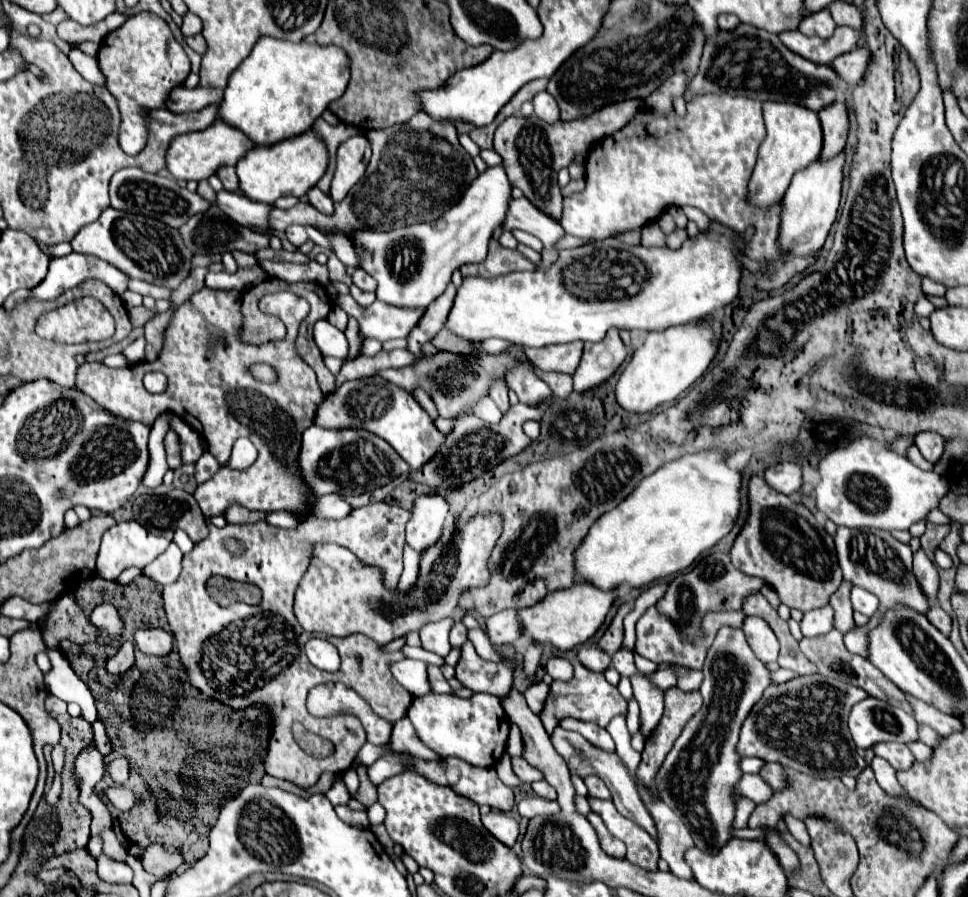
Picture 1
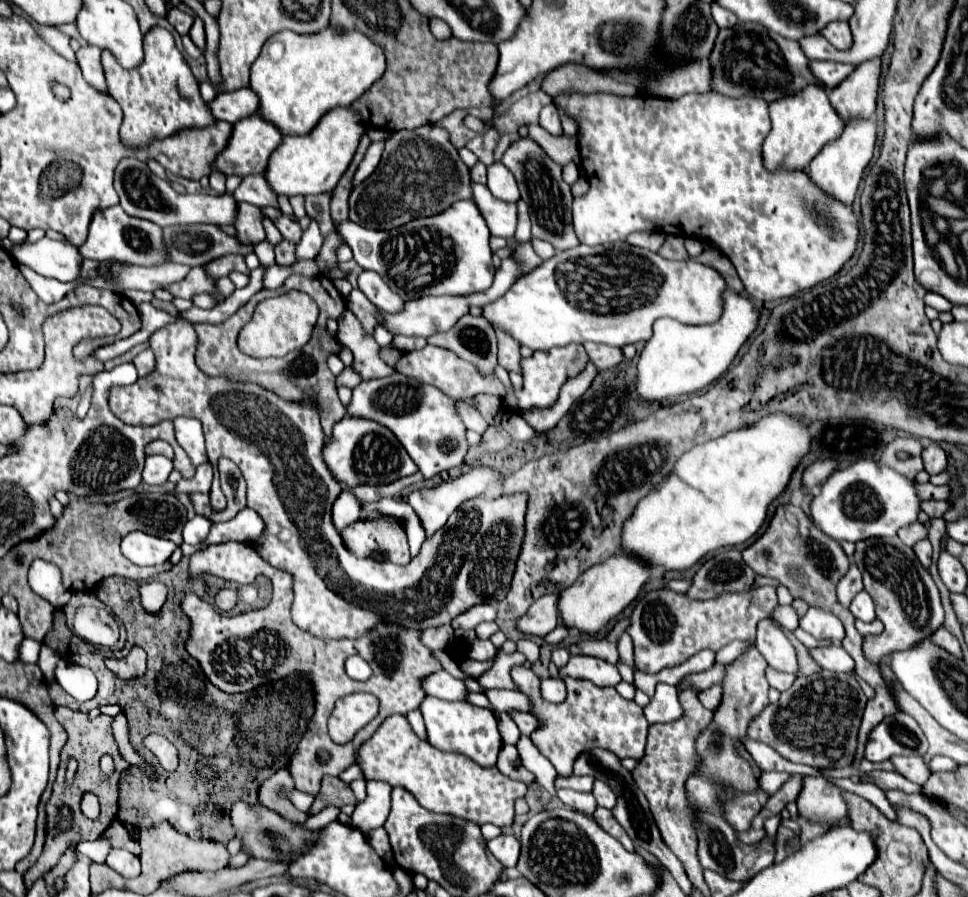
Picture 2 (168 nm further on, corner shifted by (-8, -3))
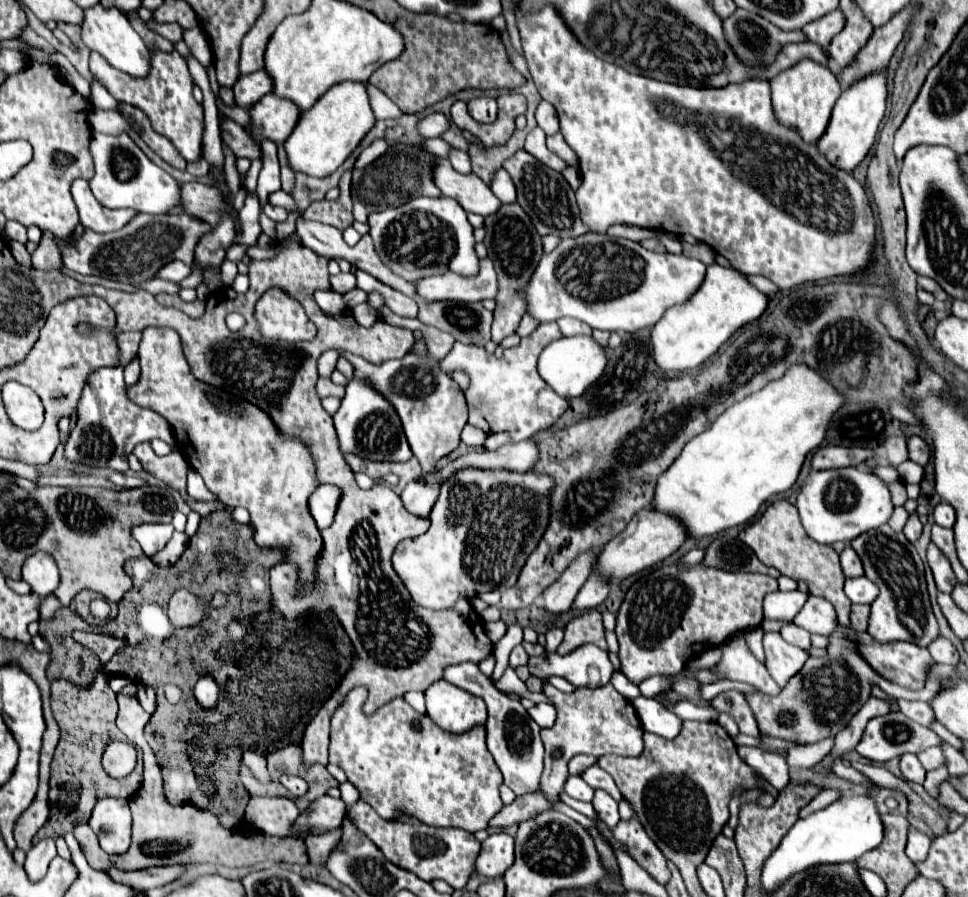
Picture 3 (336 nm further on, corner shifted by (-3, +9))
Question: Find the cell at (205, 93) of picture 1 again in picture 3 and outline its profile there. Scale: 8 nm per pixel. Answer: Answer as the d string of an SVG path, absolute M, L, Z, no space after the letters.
M257 70L251 74L243 74L235 88L235 102L241 108L251 108L257 100L261 100L265 94L271 92L271 76L267 70Z

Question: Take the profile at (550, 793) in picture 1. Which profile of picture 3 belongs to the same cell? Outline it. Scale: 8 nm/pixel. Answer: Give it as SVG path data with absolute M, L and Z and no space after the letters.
M569 776L567 784L565 784L565 792L581 802L591 802L591 798L593 798L593 788L581 776Z

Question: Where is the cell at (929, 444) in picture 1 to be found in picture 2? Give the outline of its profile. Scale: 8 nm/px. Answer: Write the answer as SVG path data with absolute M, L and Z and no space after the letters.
M934 442L922 450L922 460L924 460L924 470L928 474L940 474L948 466L946 452Z

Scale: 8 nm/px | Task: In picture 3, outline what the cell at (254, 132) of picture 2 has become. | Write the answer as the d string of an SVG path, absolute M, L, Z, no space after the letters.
M277 94L263 96L255 106L251 106L249 112L253 118L251 136L257 142L261 142L263 138L269 138L273 142L285 142L301 114L299 106L287 102L285 98L279 98Z

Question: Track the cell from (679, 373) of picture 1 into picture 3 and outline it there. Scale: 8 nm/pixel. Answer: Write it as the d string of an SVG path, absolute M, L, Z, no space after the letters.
M711 264L707 266L707 274L703 284L699 286L699 290L683 304L679 306L671 306L663 318L653 326L651 330L651 346L653 346L653 354L655 354L655 362L661 370L691 370L697 368L699 364L703 364L711 354L717 352L717 348L741 326L745 326L751 320L757 320L765 308L767 308L769 296L759 292L755 286L751 286L751 282L747 282L747 278L737 272L735 268L723 268L719 264Z

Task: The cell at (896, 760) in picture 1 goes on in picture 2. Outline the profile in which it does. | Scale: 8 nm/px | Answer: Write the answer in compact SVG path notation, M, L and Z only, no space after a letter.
M896 756L890 760L902 776L906 776L908 780L912 780L916 784L924 784L930 776L930 770L928 770L924 758L920 758L920 756Z

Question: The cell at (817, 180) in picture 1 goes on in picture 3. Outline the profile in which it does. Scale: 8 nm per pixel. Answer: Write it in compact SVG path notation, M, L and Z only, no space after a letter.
M879 70L873 72L869 76L859 78L857 82L853 82L847 90L841 92L833 114L831 114L831 122L823 134L823 138L817 142L819 150L825 154L825 158L841 168L841 170L853 170L869 152L869 148L875 142L877 130L879 130L879 122L883 120L885 108L887 108L887 70Z

